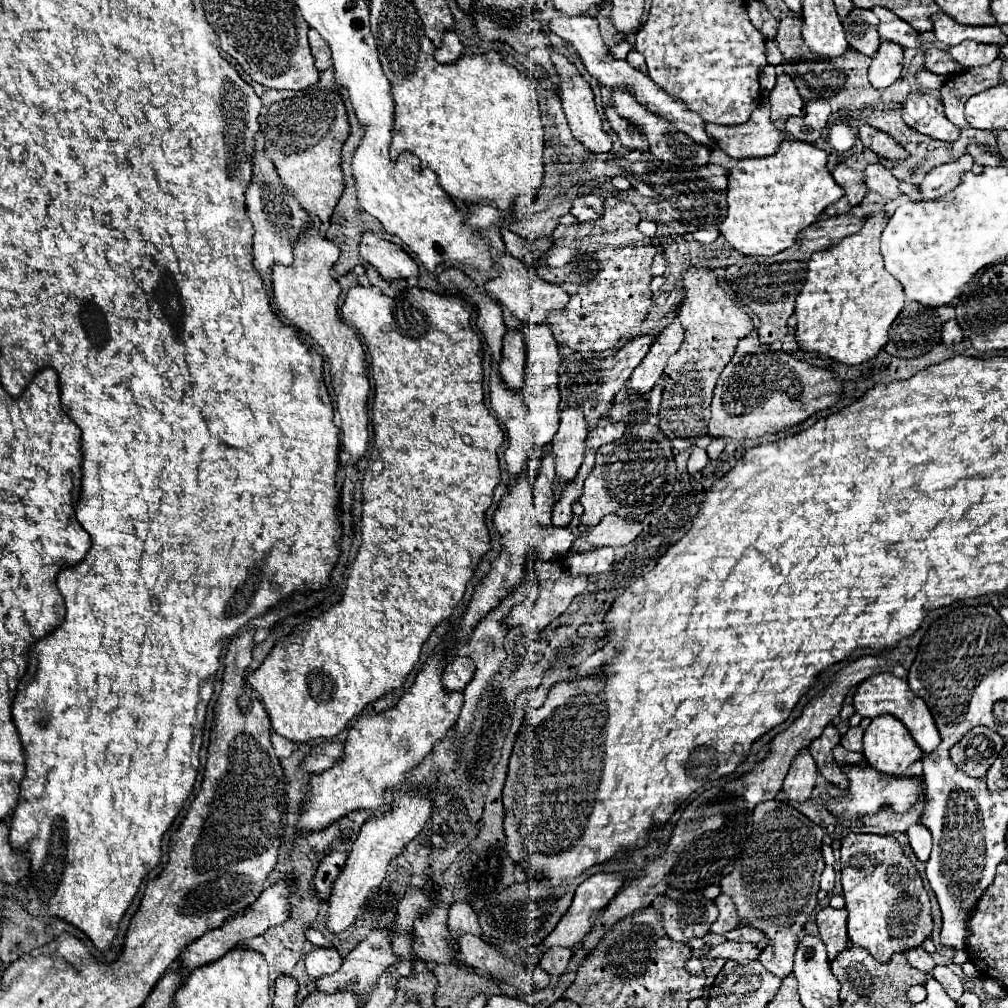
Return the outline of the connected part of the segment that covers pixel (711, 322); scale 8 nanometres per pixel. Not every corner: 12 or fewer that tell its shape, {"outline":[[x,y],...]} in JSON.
{"outline":[[689,270],[687,332],[665,374],[697,374],[705,398],[753,318],[713,270]]}

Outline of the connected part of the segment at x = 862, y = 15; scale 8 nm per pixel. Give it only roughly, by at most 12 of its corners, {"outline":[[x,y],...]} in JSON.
{"outline":[[853,8],[843,20],[853,50],[873,56],[881,44],[877,16]]}

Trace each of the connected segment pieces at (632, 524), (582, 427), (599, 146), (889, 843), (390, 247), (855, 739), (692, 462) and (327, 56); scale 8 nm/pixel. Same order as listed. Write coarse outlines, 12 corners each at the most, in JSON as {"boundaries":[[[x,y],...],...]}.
{"boundaries":[[[605,516],[587,528],[573,552],[627,546],[643,532],[637,520]],[[565,406],[553,438],[555,470],[571,482],[585,454],[585,414]],[[559,54],[559,98],[573,136],[593,154],[613,148],[589,82]],[[897,840],[841,846],[849,940],[877,962],[923,946],[931,902]],[[363,234],[361,258],[389,280],[419,276],[397,244]],[[849,728],[841,746],[851,752],[863,750],[863,728]],[[695,448],[689,458],[687,470],[691,476],[709,464],[705,450]],[[309,28],[315,68],[329,70],[331,50],[321,34]]]}

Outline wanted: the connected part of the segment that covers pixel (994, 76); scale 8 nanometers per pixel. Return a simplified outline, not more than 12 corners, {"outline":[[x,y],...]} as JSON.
{"outline":[[1001,58],[947,78],[941,88],[947,118],[967,128],[965,102],[997,86]]}

